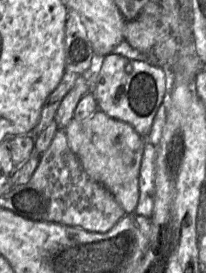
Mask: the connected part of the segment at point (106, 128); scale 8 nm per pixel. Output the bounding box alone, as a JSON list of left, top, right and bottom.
[64,110,146,214]

